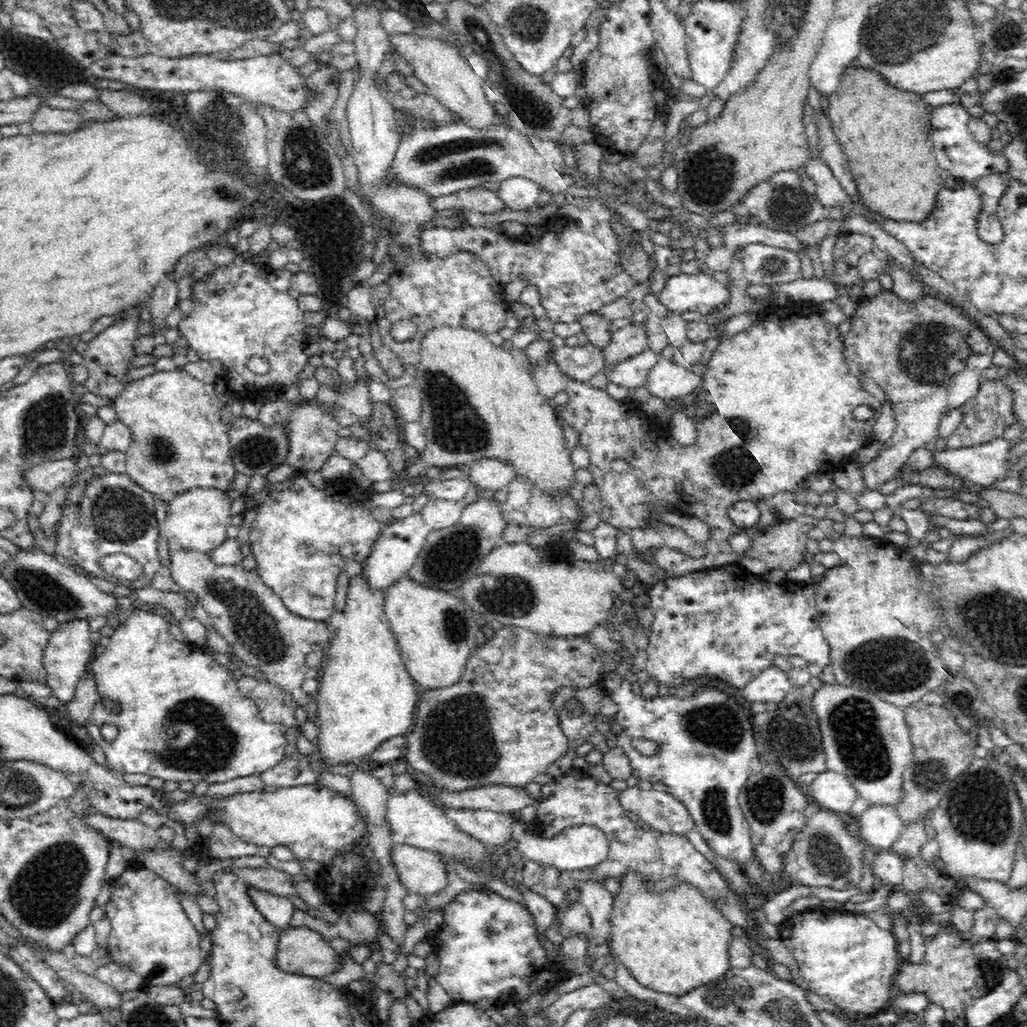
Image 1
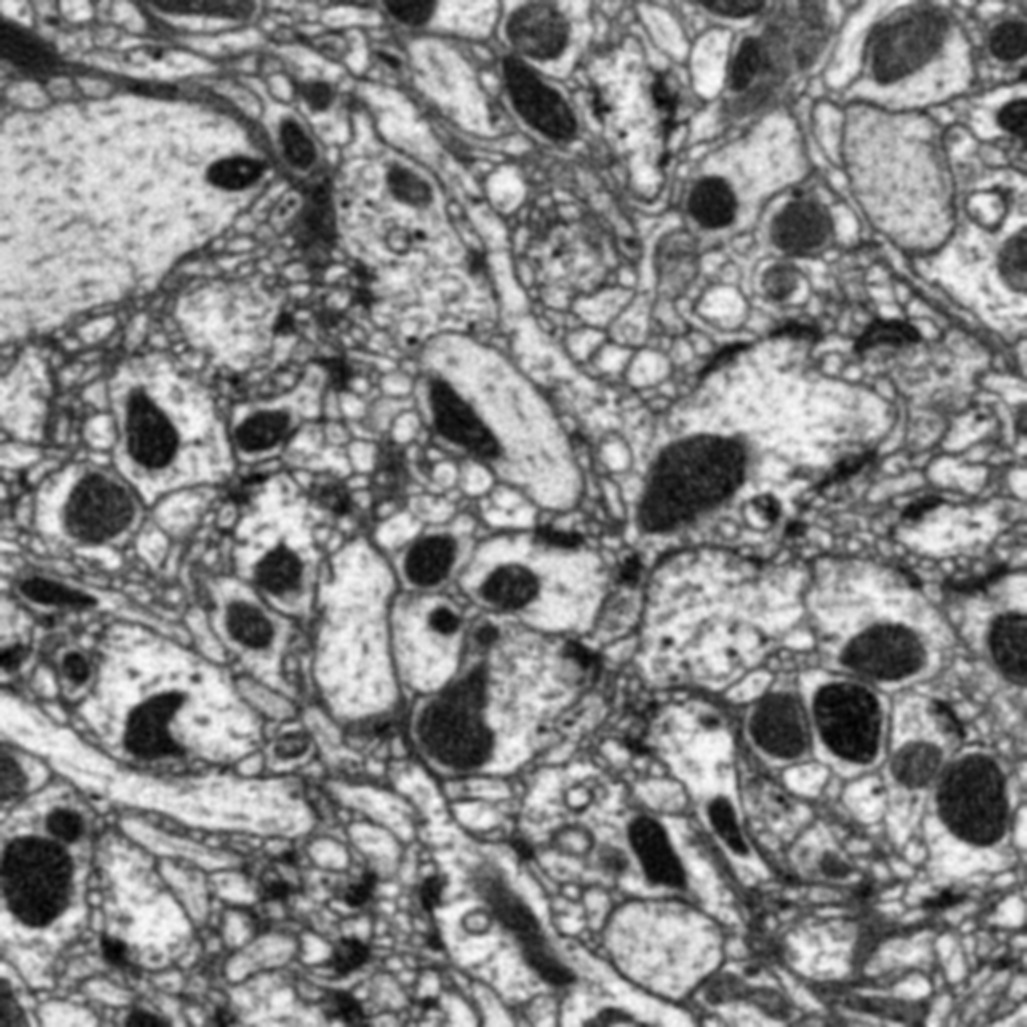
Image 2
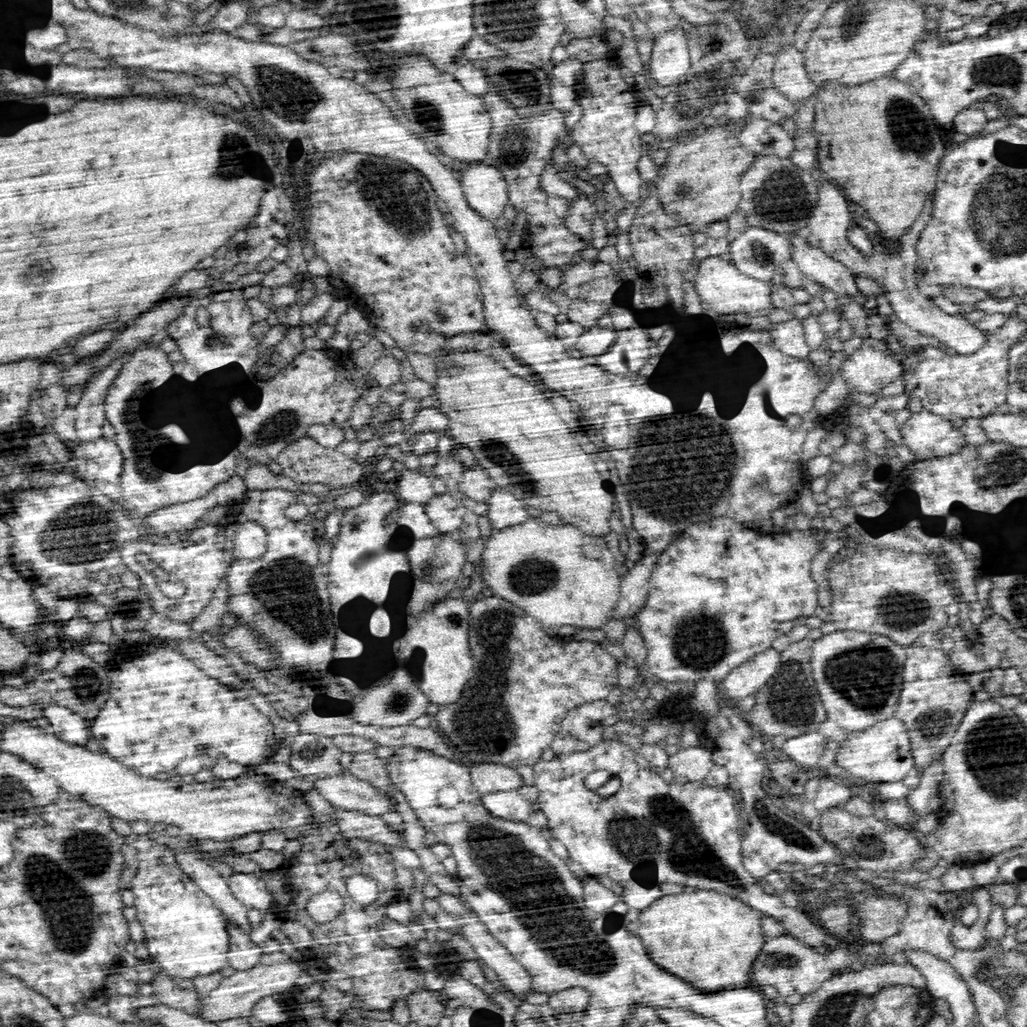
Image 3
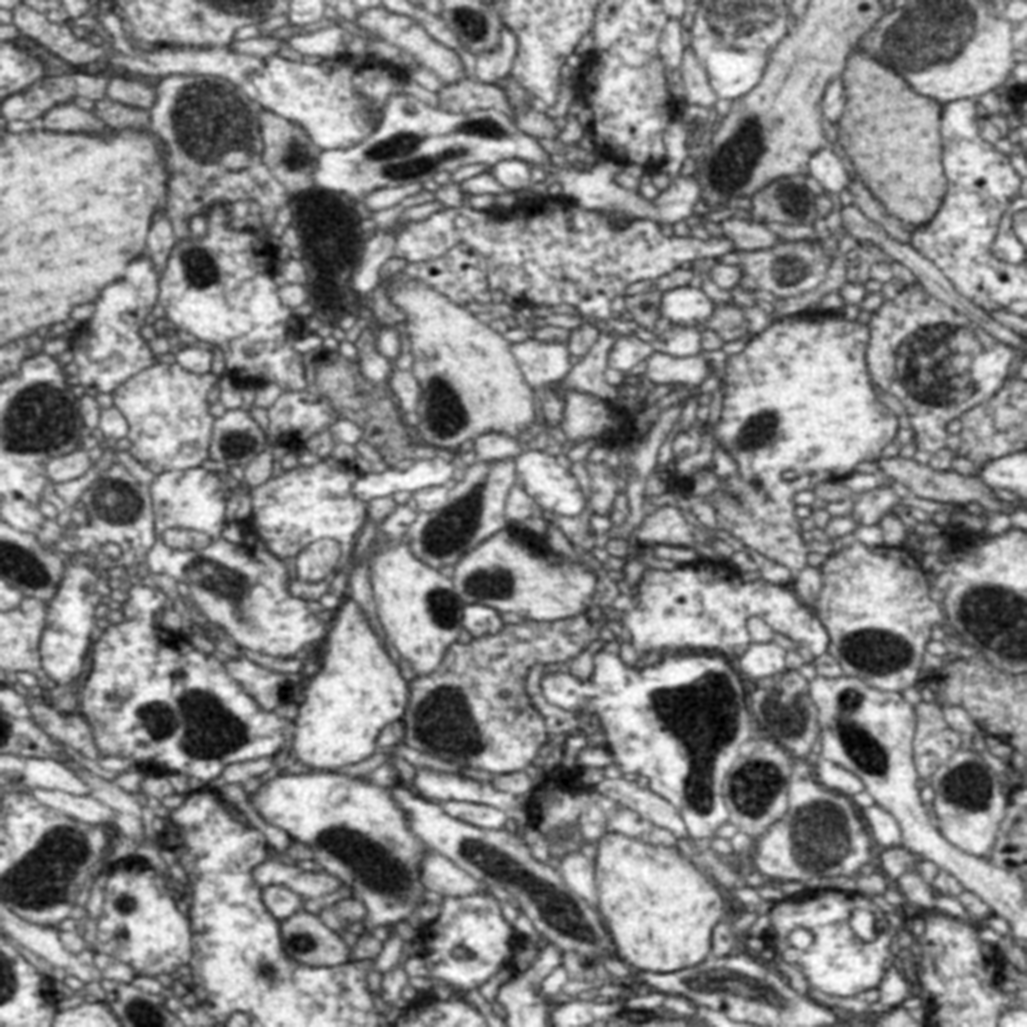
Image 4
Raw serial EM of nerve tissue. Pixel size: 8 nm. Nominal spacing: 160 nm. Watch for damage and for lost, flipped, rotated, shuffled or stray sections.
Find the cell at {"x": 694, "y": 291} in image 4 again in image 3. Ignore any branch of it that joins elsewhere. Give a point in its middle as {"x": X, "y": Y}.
{"x": 724, "y": 291}

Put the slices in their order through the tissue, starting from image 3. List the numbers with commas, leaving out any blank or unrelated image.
3, 2, 1, 4

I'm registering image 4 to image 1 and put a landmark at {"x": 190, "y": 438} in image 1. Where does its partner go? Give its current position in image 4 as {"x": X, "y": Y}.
{"x": 180, "y": 426}

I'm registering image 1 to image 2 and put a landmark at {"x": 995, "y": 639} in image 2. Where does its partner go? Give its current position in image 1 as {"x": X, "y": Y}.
{"x": 985, "y": 627}

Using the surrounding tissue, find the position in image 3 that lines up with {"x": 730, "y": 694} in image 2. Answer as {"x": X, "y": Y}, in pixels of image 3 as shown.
{"x": 745, "y": 667}

